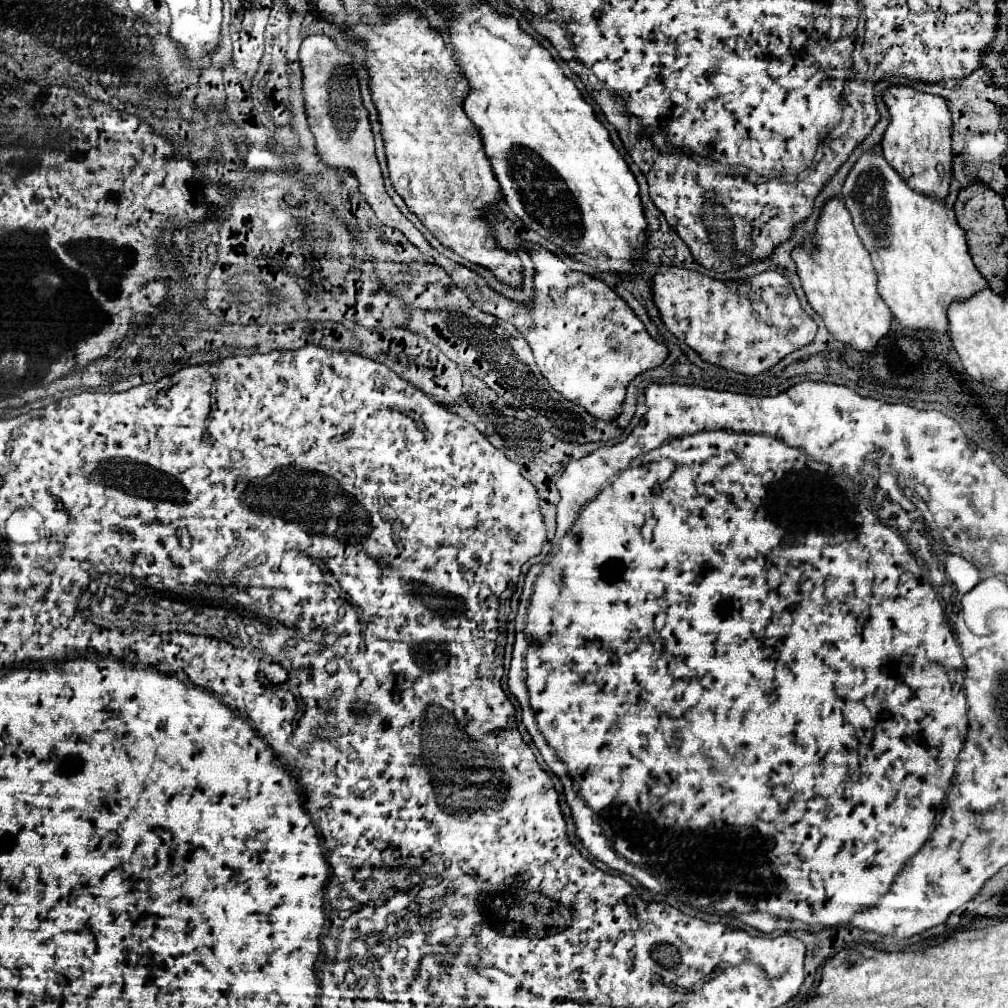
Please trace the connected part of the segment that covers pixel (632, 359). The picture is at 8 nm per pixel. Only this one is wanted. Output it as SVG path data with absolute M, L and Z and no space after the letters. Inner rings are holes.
M528 245L528 251L536 267L532 307L522 307L498 295L474 271L448 275L484 313L512 323L524 335L540 373L554 391L566 401L584 407L594 419L610 423L622 413L628 383L640 373L662 365L668 357L668 349L648 335L644 323L634 315L628 303L604 281L570 271L560 257L540 245Z

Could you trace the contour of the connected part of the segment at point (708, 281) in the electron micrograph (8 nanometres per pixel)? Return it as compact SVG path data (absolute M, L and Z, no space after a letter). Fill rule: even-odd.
M660 267L658 275L654 277L654 301L660 309L660 315L664 317L664 325L680 339L684 341L686 345L690 345L692 349L696 349L696 353L700 353L700 357L708 363L714 363L714 365L720 365L724 369L730 369L730 371L736 371L736 373L742 373L742 375L748 375L748 377L756 377L756 375L762 375L764 371L770 371L784 355L796 351L796 349L802 349L804 345L810 345L814 341L814 335L816 335L816 323L814 319L800 307L800 301L794 293L794 287L792 285L786 285L786 279L774 271L768 271L768 273L762 273L762 275L756 275L756 277L750 277L746 281L738 281L738 283L732 283L732 281L716 281L708 275L702 275L702 273L696 273L696 271L688 271L688 269L680 269L680 267Z

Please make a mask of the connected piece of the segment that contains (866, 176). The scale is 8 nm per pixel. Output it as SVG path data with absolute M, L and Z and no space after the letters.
M868 151L856 161L856 165L852 167L844 183L842 197L844 197L846 209L852 215L852 223L856 227L856 233L862 245L872 255L872 263L878 273L878 293L886 301L894 317L900 321L900 325L914 331L946 333L948 307L954 301L970 299L978 291L982 291L982 287L984 289L988 287L988 281L978 273L978 269L972 263L972 257L966 247L964 229L956 223L954 215L946 211L944 203L934 201L910 189L904 183L904 179L886 163L882 153Z

